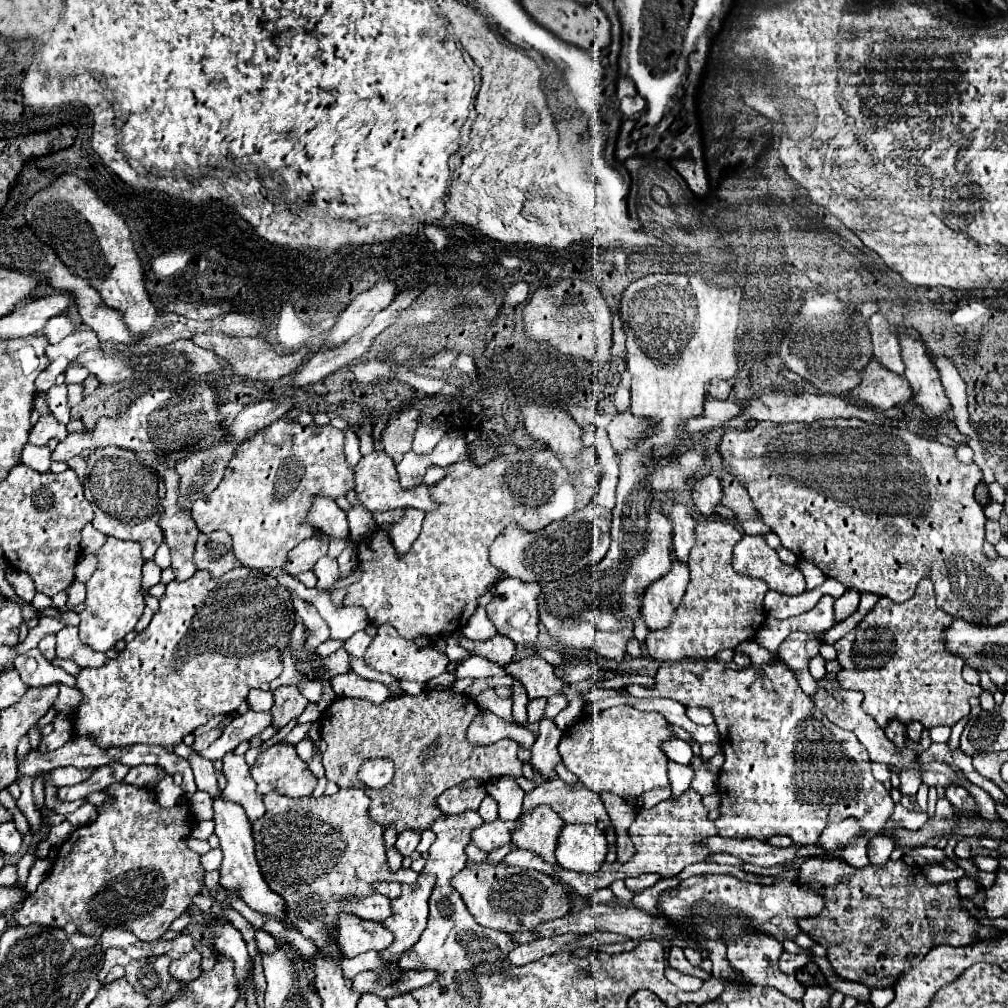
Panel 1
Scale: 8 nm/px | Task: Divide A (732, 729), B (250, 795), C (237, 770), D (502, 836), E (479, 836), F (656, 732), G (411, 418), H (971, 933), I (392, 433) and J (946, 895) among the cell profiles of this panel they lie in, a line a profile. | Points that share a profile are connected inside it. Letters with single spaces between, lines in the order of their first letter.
A
B C
D E
F
G I
H J

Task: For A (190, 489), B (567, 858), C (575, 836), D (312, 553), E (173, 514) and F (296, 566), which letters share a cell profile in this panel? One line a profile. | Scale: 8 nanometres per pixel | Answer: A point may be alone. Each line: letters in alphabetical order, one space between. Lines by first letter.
A
B C
D F
E

